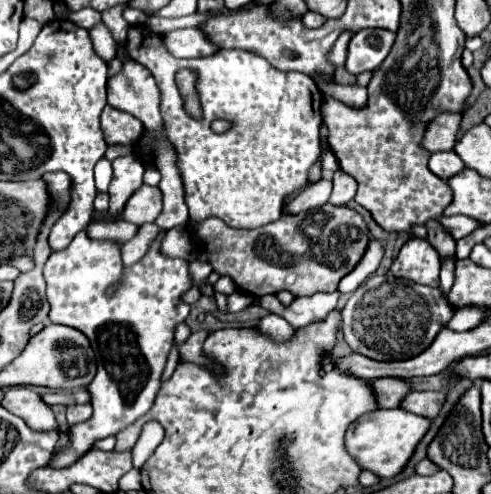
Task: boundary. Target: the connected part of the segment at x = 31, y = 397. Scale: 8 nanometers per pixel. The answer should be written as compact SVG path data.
M15 386L15 388L5 390L1 406L7 408L9 412L13 412L15 416L21 416L35 430L57 428L51 408L43 404L43 400L37 392L25 388L25 386Z

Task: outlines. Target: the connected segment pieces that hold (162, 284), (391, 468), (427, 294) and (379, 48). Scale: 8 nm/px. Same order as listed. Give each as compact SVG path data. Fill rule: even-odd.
M79 232L65 250L53 252L45 264L43 274L45 274L45 282L47 282L47 300L51 304L49 320L55 324L65 324L65 326L81 330L89 338L91 348L95 352L95 360L97 360L97 374L95 374L93 382L89 384L91 404L95 408L93 416L91 416L91 420L85 420L83 424L69 426L69 430L67 430L69 444L53 454L51 464L49 464L53 468L67 468L87 450L91 450L95 440L113 436L121 428L135 422L139 416L143 416L151 408L155 394L161 388L161 374L165 370L169 350L173 346L175 328L189 316L189 310L191 310L189 304L183 304L181 296L189 288L195 286L187 260L169 258L159 252L163 236L165 236L165 232L159 232L155 236L155 240L149 244L147 254L139 262L129 266L127 270L123 268L123 262L121 262L121 244L115 244L115 240L91 240L87 236L87 232ZM123 272L125 272L123 286L117 290L115 296L111 296L111 298L105 296L107 286L115 284Z
M401 408L393 410L373 410L363 414L351 428L347 428L345 448L353 460L361 466L361 470L373 472L377 478L391 478L403 470L407 460L411 458L417 442L429 430L431 420L405 412Z
M371 276L353 292L341 314L343 336L353 352L373 360L391 360L423 352L453 318L453 308L441 288L429 288L395 276Z
M361 30L357 32L347 50L347 70L351 74L361 74L365 70L375 70L387 58L395 34L387 30Z

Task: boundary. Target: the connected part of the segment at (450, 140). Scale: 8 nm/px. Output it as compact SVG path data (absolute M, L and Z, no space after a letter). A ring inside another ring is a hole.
M441 112L427 124L421 144L427 152L439 152L439 150L453 150L455 146L455 134L459 128L461 114L459 112Z

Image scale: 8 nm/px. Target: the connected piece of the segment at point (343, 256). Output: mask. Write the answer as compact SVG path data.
M323 204L317 210L295 216L281 216L253 230L233 230L215 216L201 222L189 220L187 230L195 240L203 240L215 272L231 276L239 288L255 296L277 294L281 290L289 290L293 296L333 292L339 280L355 268L369 242L363 218L351 208L333 204Z

